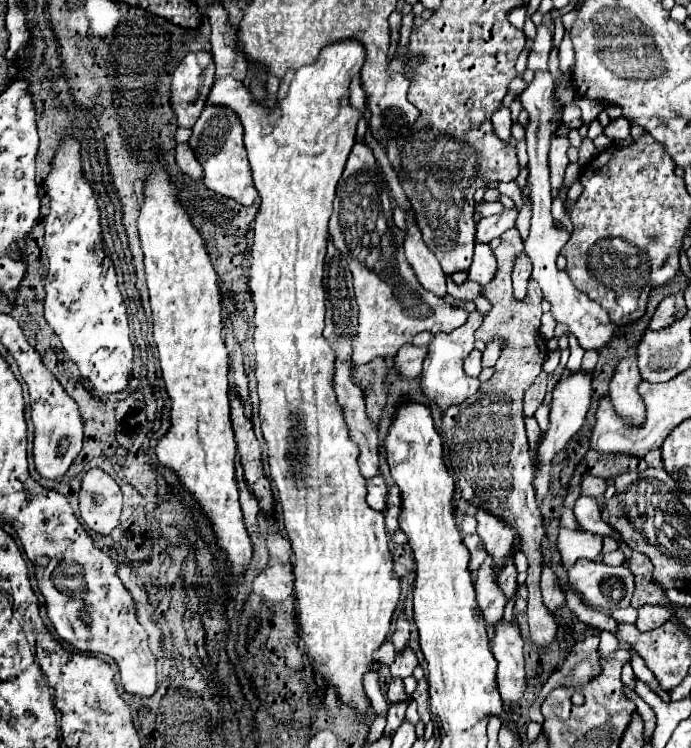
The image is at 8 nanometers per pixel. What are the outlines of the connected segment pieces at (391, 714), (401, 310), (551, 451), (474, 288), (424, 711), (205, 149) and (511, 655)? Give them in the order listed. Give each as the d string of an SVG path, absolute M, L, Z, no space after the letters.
M399 702L399 704L391 704L389 712L387 712L387 732L395 732L399 728L399 724L405 720L405 710L407 710L409 702Z
M355 142L339 180L329 234L353 274L353 290L359 306L359 328L353 338L351 356L355 364L365 364L377 356L391 358L423 330L431 334L453 332L467 322L467 310L451 306L443 298L427 292L405 260L399 240L405 238L405 232L393 224L391 196L383 170L377 166L371 148L363 142Z
M577 370L577 372L571 372L567 378L561 378L559 384L555 386L555 390L553 390L551 416L549 416L551 418L551 426L549 426L549 432L545 434L545 438L539 444L539 450L537 450L539 468L535 470L535 480L533 480L533 486L535 486L535 492L537 492L537 500L539 502L543 500L543 496L547 494L547 488L549 488L549 464L551 464L553 456L569 442L569 438L575 432L579 432L579 428L585 422L585 416L587 416L589 406L591 406L591 396L593 396L591 382L593 382L593 372Z
M447 276L447 292L451 294L451 296L455 296L455 298L463 298L463 300L473 300L473 298L477 298L479 294L481 294L481 286L477 284L477 282L471 282L471 280L467 280L467 282L463 282L463 284L455 284L453 280L451 280L451 276Z
M425 678L417 682L417 690L411 696L419 704L419 716L421 716L421 720L427 724L431 720L431 710L429 710L429 684L427 684Z
M205 106L201 116L193 126L193 136L189 140L197 160L201 160L205 170L205 186L221 196L233 198L243 206L251 206L257 198L257 190L251 180L251 168L247 162L247 152L243 146L243 126L239 116L227 106Z
M499 620L495 624L495 632L491 638L491 650L495 660L499 662L497 668L497 684L503 702L509 706L519 700L525 692L525 662L523 662L523 638L519 624Z

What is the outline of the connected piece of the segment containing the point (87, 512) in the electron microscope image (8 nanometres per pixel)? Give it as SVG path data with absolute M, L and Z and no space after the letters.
M93 468L83 476L79 506L81 518L89 530L107 536L119 526L123 510L121 488L107 472Z

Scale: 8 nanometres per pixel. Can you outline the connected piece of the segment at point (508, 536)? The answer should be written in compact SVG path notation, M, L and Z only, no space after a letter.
M477 510L475 518L479 522L477 534L481 536L487 552L493 556L493 560L497 560L495 574L499 574L503 568L503 562L507 560L507 556L511 552L517 532L509 522L505 522L503 518L499 518L487 510Z

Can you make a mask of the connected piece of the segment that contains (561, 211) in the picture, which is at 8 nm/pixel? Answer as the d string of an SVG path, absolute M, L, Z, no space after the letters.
M568 189L560 190L559 195L553 200L552 203L552 216L555 217L555 219L559 219L564 223L565 226L567 226L567 231L569 233L573 232L573 224L569 220L568 216L565 214L565 209L563 206L563 201L565 199L566 193L568 192Z

